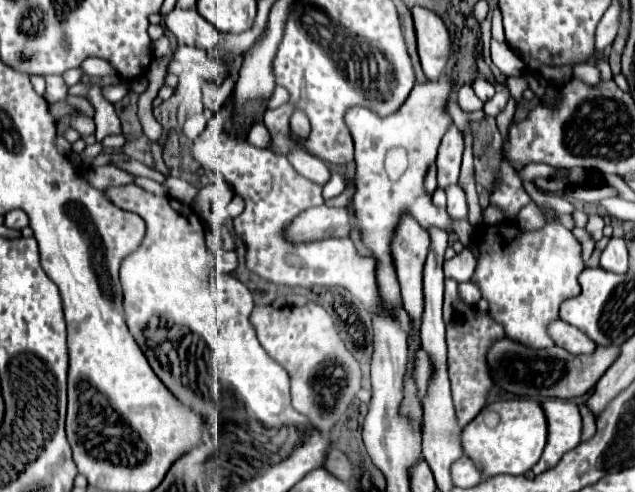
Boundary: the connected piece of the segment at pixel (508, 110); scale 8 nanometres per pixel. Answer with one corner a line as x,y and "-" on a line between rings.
510,97
504,110
496,117
496,122
503,141
505,141
508,137
508,127
513,122
515,110
516,102
512,97

